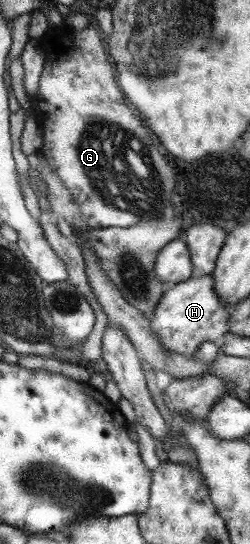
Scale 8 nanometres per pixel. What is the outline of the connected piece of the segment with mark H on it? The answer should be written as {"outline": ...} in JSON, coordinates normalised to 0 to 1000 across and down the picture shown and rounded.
{"outline":[[[796,507],[700,520],[692,529],[656,535],[620,561],[620,574],[588,588],[604,610],[628,614],[628,625],[652,640],[764,658],[804,629],[888,636],[892,618],[916,607],[916,579],[920,564],[852,537],[848,509]]]}

